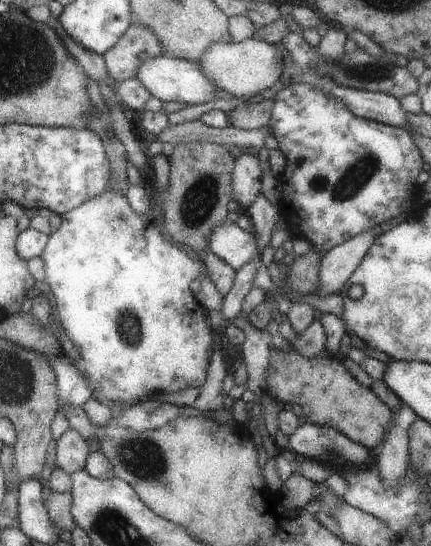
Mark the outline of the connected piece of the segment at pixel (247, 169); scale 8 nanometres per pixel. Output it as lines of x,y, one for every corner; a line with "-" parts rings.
249,152
236,157
231,171
232,197
246,212
250,204
261,192
262,167
256,152

